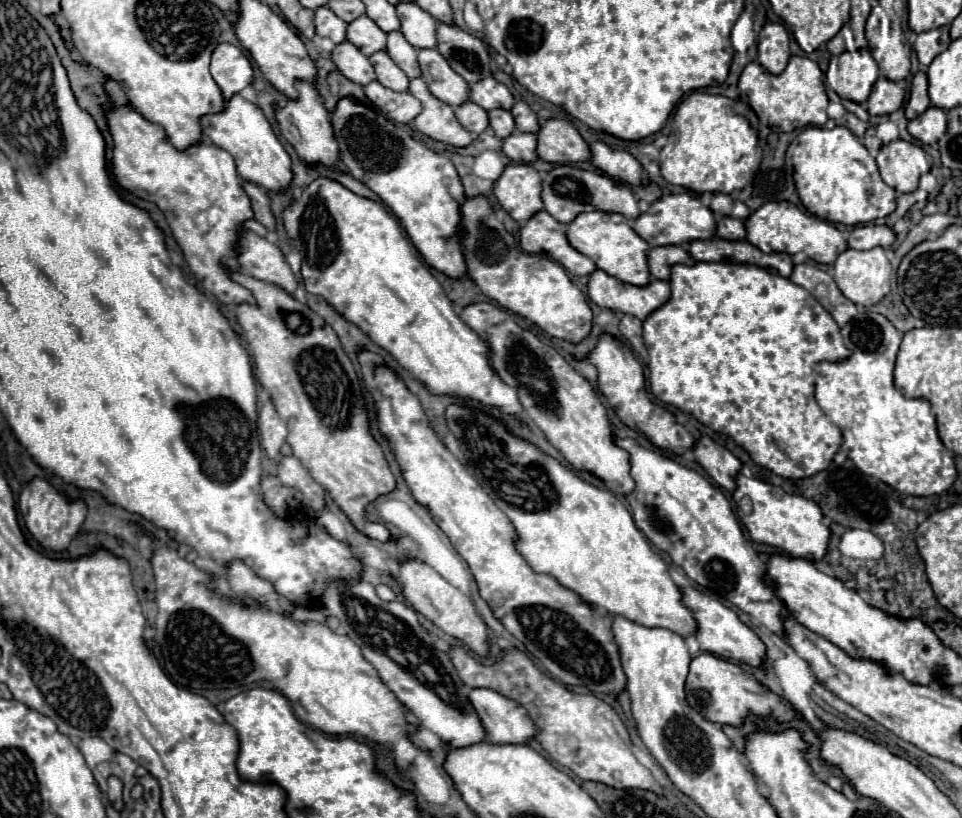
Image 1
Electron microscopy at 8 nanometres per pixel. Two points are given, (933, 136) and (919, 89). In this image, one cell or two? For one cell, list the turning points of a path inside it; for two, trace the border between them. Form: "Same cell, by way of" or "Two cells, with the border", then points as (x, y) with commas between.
Two cells, with the border (909, 121), (913, 120), (914, 118), (917, 118), (920, 114), (926, 112), (926, 110), (928, 110), (928, 108), (930, 108), (931, 105)

